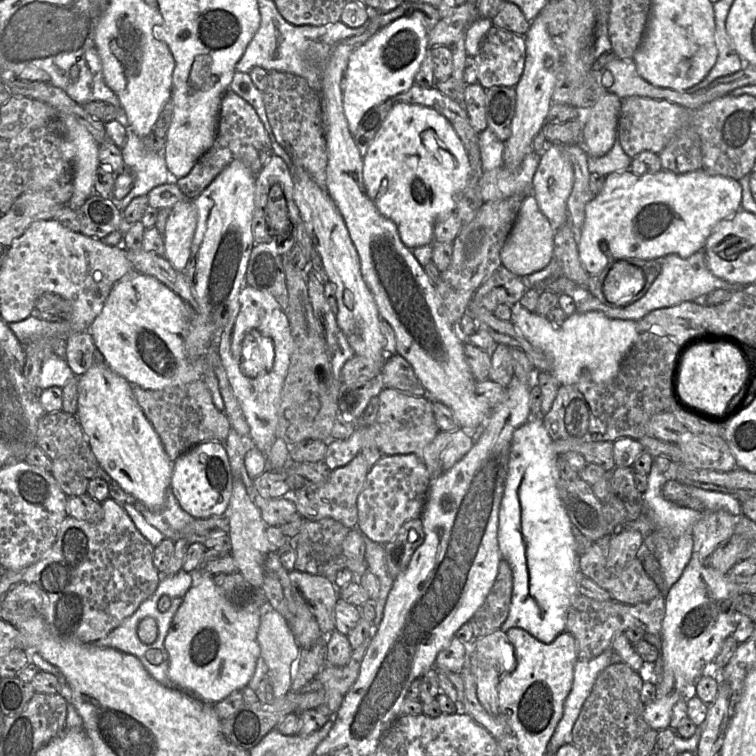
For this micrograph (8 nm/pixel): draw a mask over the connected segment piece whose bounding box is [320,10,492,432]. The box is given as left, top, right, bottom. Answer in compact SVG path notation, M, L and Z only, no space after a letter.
M371 10L370 19L367 22L368 27L365 32L338 42L329 57L320 91L322 126L328 151L326 190L345 221L359 256L361 274L374 297L380 317L382 320L387 321L395 332L397 353L412 365L417 377L428 392L425 396L448 406L458 420L461 430L471 432L486 423L492 407L475 391L477 380L471 373L465 359L465 341L462 340L457 328L446 317L441 298L425 273L424 267L415 258L412 250L403 244L396 224L391 219L383 216L374 202L368 197L363 184L363 157L354 142L343 110L342 81L350 55L380 29L392 22L391 19L388 19L388 13Z

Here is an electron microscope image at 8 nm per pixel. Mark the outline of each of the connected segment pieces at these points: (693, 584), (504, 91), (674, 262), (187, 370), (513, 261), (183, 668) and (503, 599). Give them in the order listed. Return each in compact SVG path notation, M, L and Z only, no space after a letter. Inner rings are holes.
M692 553L681 577L665 597L661 678L655 684L655 698L646 704L643 712L644 720L654 730L670 728L673 706L686 698L697 680L710 670L722 642L733 631L734 599L738 594L738 584L732 582L728 575L709 565L702 565L698 553Z
M494 86L486 89L487 124L496 137L504 143L511 135L516 101L515 87Z
M703 251L692 254L687 258L677 255L667 255L663 258L661 272L654 280L643 297L626 307L610 307L600 302L587 288L575 284L574 287L566 289L563 294L571 296L576 304L577 312L586 313L598 311L609 318L620 320L639 321L650 312L668 308L688 301L702 301L702 298L715 289L724 289L730 292L742 290L746 285L730 283L716 277L708 268Z
M132 269L114 285L101 313L89 327L89 332L96 348L112 371L131 385L159 390L185 385L203 378L205 357L190 358L186 350L190 321L190 309L176 293L155 277Z
M533 194L522 202L517 219L501 250L501 263L515 275L526 277L544 269L551 261L554 251L554 234L548 218L541 212Z
M193 572L193 584L182 598L183 601L173 616L170 629L164 640L169 657L168 676L180 689L189 692L203 702L216 704L234 691L248 686L261 656L257 633L261 611L239 609L230 603L218 590L213 576L206 572Z
M502 559L489 594L469 621L475 638L488 635L502 626L509 614L512 591L512 569L509 563Z

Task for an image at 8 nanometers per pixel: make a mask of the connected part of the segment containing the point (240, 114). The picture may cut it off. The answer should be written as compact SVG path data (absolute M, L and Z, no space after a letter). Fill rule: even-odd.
M228 90L221 100L213 145L186 176L177 180L177 185L188 199L195 200L233 160L242 161L256 176L273 155L271 140L255 109L236 93Z

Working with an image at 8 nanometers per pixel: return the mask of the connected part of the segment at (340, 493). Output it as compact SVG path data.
M362 453L357 454L351 462L343 467L331 470L328 479L319 484L305 483L299 490L291 493L297 512L307 520L319 521L332 518L349 529L356 528L358 509L357 499L365 483L368 465Z

